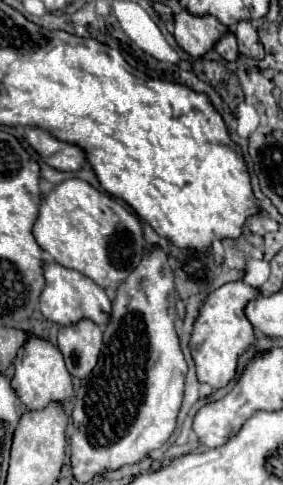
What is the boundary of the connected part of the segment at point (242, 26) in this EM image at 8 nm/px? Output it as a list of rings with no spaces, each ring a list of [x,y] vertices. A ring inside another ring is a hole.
[[[248,20],[238,22],[234,34],[238,38],[238,50],[240,50],[240,54],[250,56],[250,58],[264,58],[264,48],[262,48],[262,44],[258,40],[258,32],[252,26],[252,22],[248,22]]]

